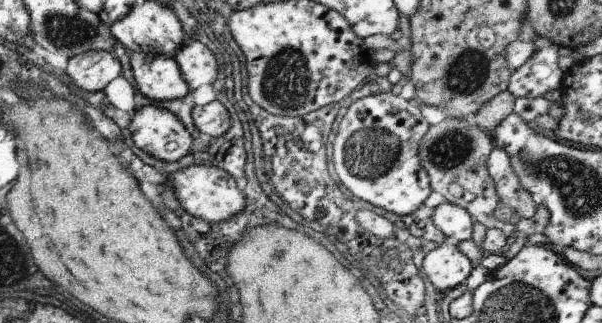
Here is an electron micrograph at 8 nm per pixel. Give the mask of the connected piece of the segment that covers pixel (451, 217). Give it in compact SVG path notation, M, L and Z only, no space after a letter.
M440 204L434 208L432 219L446 238L456 238L459 243L471 239L475 220L463 207Z

